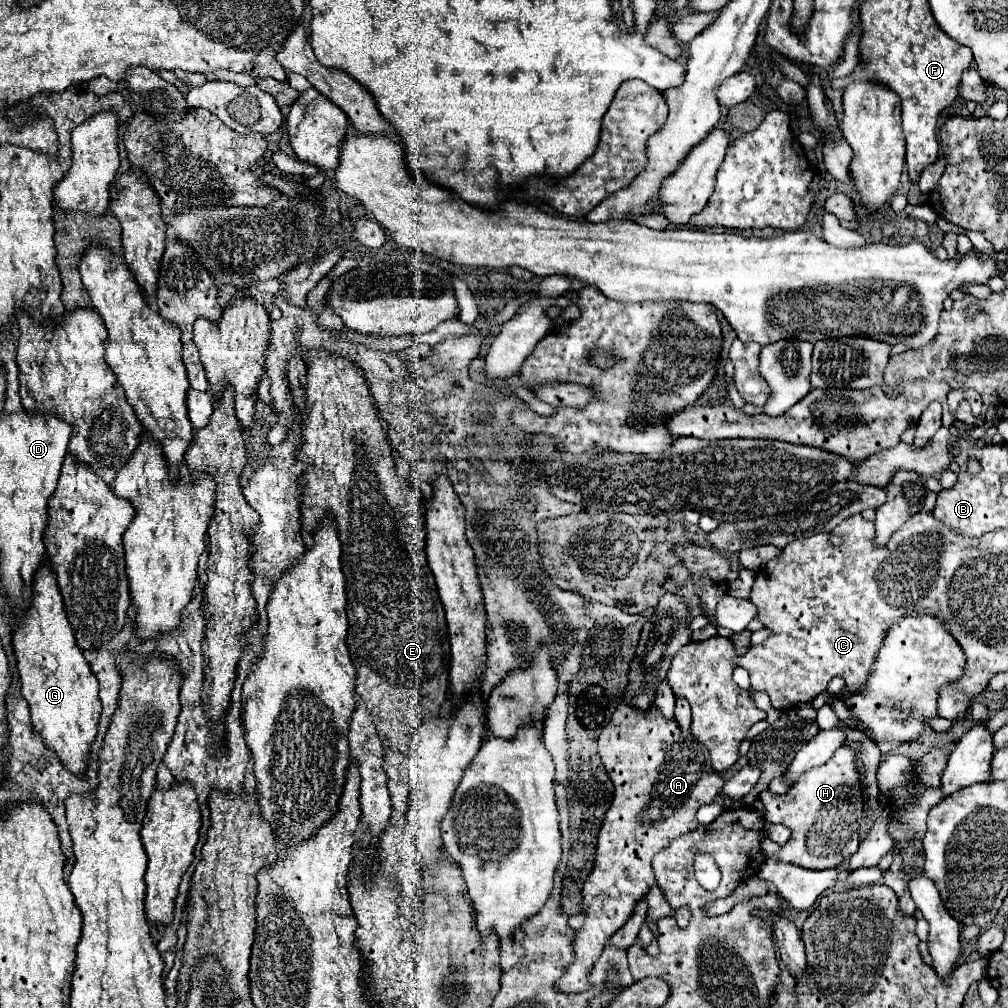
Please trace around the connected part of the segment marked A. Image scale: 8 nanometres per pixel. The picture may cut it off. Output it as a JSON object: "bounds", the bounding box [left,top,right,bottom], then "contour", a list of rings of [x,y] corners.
{"bounds":[558,704,724,992],"contour":[[[618,704],[618,708],[616,708],[616,712],[612,714],[612,718],[610,718],[610,722],[608,722],[608,726],[604,726],[604,730],[600,732],[600,736],[598,736],[598,754],[600,754],[600,758],[602,758],[602,764],[606,766],[606,770],[608,770],[608,774],[610,774],[610,778],[612,778],[612,782],[614,782],[614,800],[612,800],[612,806],[610,806],[610,810],[606,812],[606,818],[604,818],[604,824],[602,824],[602,828],[600,828],[600,834],[598,834],[598,846],[596,846],[596,860],[594,860],[594,870],[592,870],[592,874],[588,876],[588,880],[586,880],[586,884],[584,884],[584,890],[582,890],[582,894],[584,894],[584,898],[582,898],[582,904],[584,904],[584,912],[588,914],[586,916],[586,922],[584,922],[584,926],[576,932],[576,940],[574,940],[574,950],[576,950],[576,958],[574,958],[574,962],[568,966],[568,970],[566,970],[566,974],[562,976],[562,980],[558,982],[558,988],[562,990],[562,992],[584,992],[584,990],[588,990],[590,988],[590,984],[588,984],[588,972],[590,972],[590,968],[592,968],[592,964],[596,962],[596,958],[602,954],[602,948],[608,944],[608,940],[610,940],[610,936],[616,932],[616,930],[620,930],[622,928],[622,924],[626,924],[626,920],[630,918],[630,914],[632,914],[632,910],[634,910],[634,906],[636,906],[636,902],[652,888],[652,886],[656,886],[656,878],[654,878],[654,874],[652,874],[652,866],[650,866],[650,860],[654,858],[654,854],[658,854],[662,848],[666,848],[668,844],[670,844],[670,840],[674,840],[676,836],[680,836],[680,834],[686,834],[686,832],[690,832],[690,830],[694,830],[696,826],[698,826],[698,820],[696,820],[696,810],[700,808],[700,806],[704,806],[704,804],[710,804],[710,802],[714,802],[714,798],[720,794],[720,788],[724,786],[724,778],[712,768],[712,764],[710,764],[710,756],[708,756],[708,750],[704,748],[704,744],[700,744],[698,740],[694,740],[692,738],[692,734],[690,732],[682,732],[680,730],[680,726],[678,726],[678,722],[674,720],[674,718],[664,718],[662,714],[660,714],[660,710],[656,710],[656,708],[650,708],[648,712],[640,712],[636,706],[628,706],[628,704]]]}

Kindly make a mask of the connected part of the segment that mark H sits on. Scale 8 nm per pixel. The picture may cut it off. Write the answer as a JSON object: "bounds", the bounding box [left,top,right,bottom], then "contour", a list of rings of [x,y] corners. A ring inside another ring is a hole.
{"bounds":[758,746,864,870],"contour":[[[842,746],[824,766],[804,772],[804,776],[800,776],[788,794],[774,794],[768,788],[766,792],[760,792],[758,800],[766,808],[766,820],[792,828],[792,838],[784,846],[774,844],[772,840],[764,840],[762,850],[768,858],[792,862],[802,868],[826,870],[840,866],[858,850],[864,794],[856,760],[858,750]]]}

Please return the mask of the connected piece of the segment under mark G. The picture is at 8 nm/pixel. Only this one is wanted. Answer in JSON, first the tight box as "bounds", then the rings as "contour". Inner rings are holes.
{"bounds":[14,564,102,778],"contour":[[[44,564],[32,586],[32,604],[22,616],[14,632],[14,654],[18,658],[20,692],[30,706],[34,730],[44,740],[46,748],[60,758],[64,768],[78,778],[90,764],[90,746],[98,734],[102,704],[98,698],[98,680],[92,674],[82,650],[76,646],[72,626],[68,624],[62,596],[56,588],[48,564]]]}

